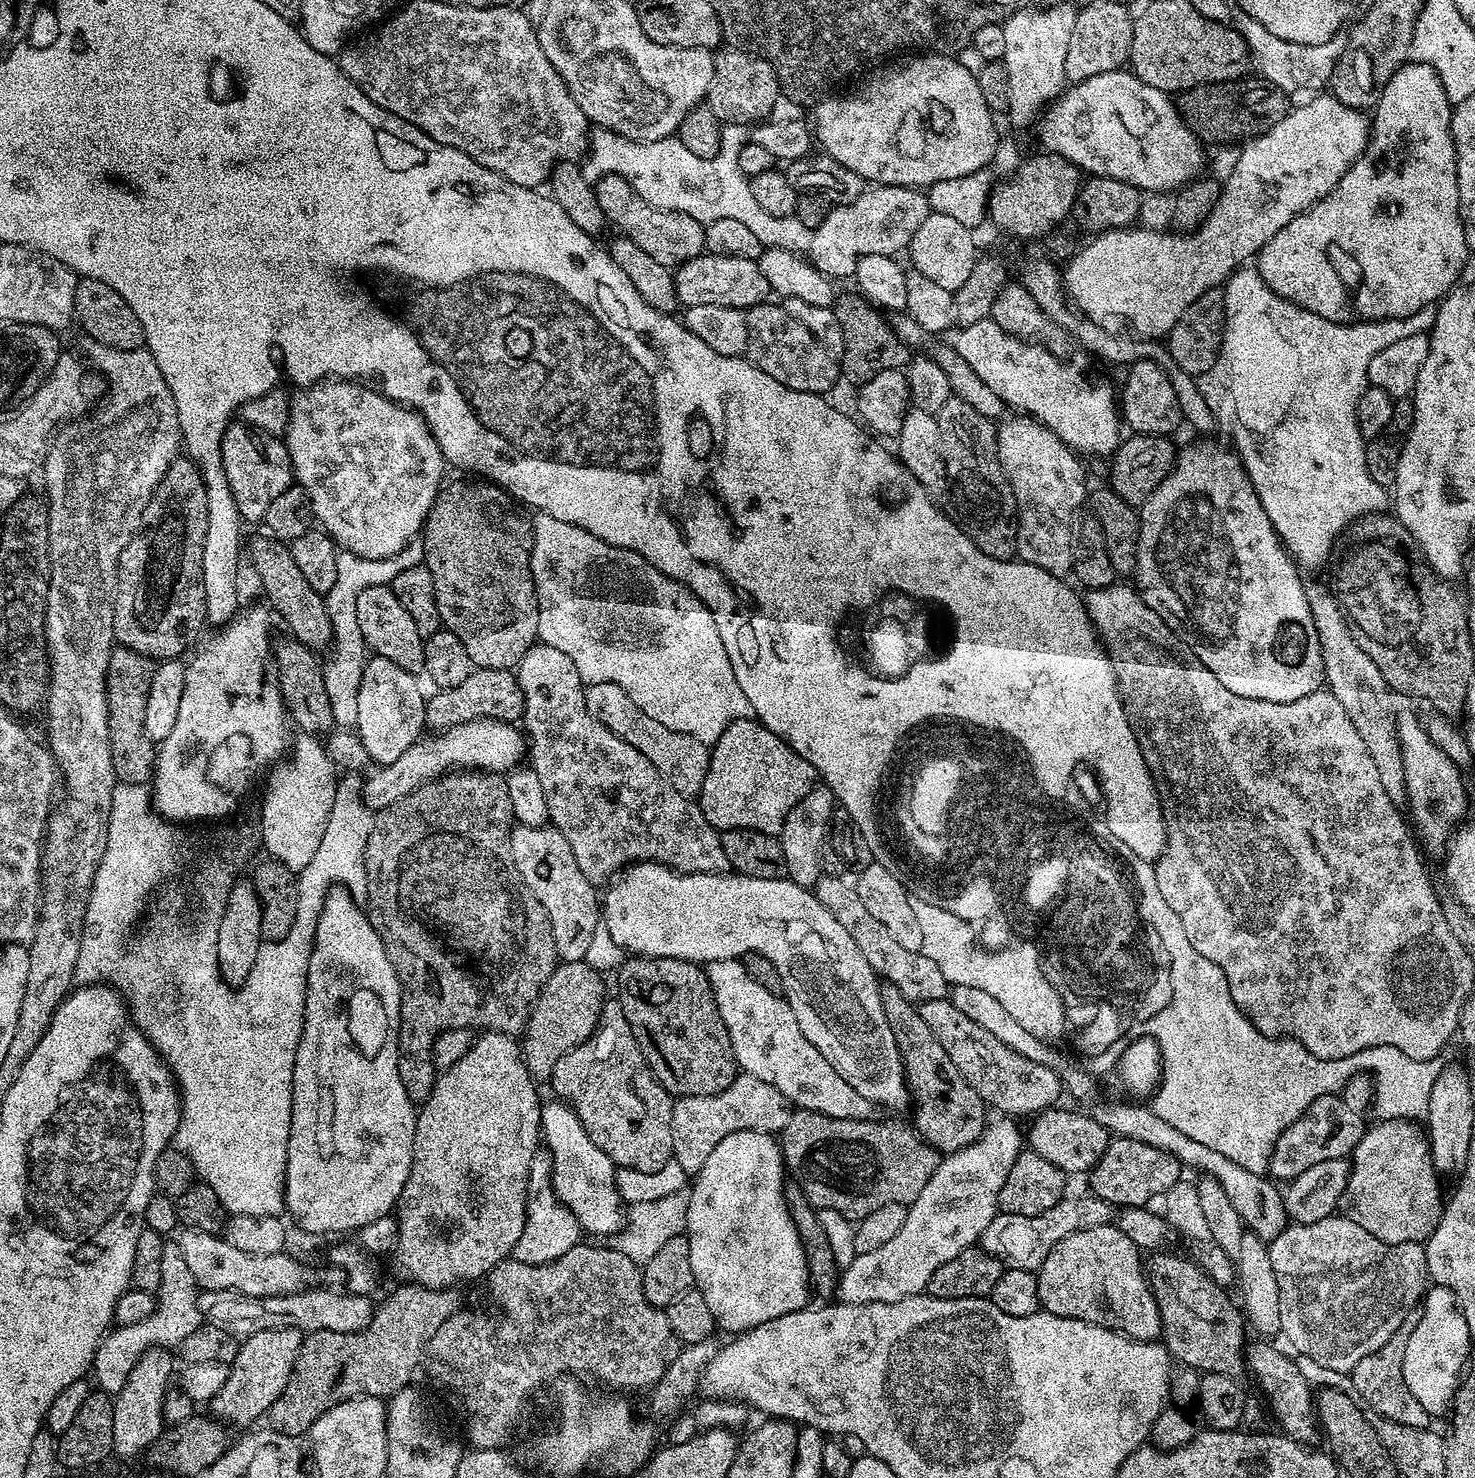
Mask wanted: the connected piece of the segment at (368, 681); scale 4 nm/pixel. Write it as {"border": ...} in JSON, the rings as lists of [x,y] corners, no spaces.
{"border":[[[373,655],[367,661],[362,674],[362,739],[373,761],[389,764],[398,758],[411,744],[421,739],[425,731],[425,693],[420,693],[420,684],[415,675],[402,666],[394,666],[386,658]]]}

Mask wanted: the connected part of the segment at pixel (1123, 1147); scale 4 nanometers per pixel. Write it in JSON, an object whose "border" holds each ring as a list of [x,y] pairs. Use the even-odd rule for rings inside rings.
{"border":[[[1125,1136],[1113,1139],[1108,1149],[1098,1158],[1087,1177],[1091,1195],[1102,1198],[1107,1204],[1120,1208],[1142,1208],[1151,1205],[1152,1199],[1163,1197],[1175,1183],[1182,1179],[1182,1165],[1174,1154],[1146,1146],[1146,1142]]]}

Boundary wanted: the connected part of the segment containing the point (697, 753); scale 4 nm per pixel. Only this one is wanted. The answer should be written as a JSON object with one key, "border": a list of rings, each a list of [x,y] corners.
{"border":[[[614,682],[589,684],[585,687],[584,697],[590,714],[594,714],[594,718],[602,721],[611,732],[618,734],[622,742],[630,742],[630,746],[634,746],[634,750],[646,757],[658,774],[662,774],[662,778],[666,778],[666,782],[678,790],[678,794],[689,798],[699,797],[702,782],[706,782],[709,745],[698,742],[698,738],[690,734],[670,730],[670,726],[662,726],[662,722],[654,722],[654,718],[642,714],[642,710],[630,702],[630,694],[626,694],[626,690]]]}

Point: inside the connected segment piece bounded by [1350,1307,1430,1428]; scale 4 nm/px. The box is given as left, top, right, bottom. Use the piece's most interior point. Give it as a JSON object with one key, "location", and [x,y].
{"location":[1378,1379]}

